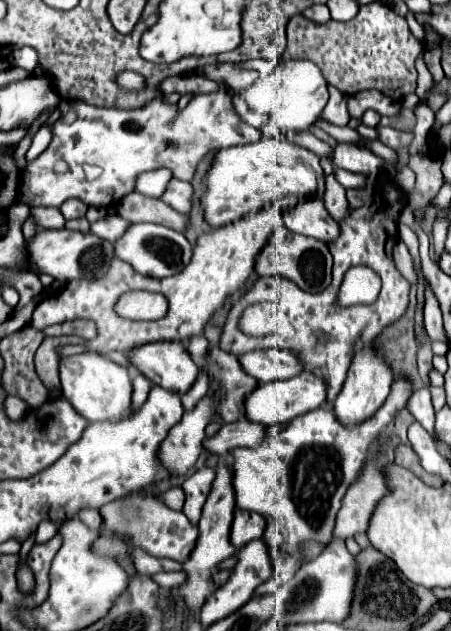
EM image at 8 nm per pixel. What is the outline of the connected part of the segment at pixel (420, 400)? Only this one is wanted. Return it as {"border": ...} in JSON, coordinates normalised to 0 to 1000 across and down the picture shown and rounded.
{"border":[[[949,612],[922,618],[905,634],[905,653],[918,659],[927,672],[936,672],[953,688],[962,688],[962,647],[953,634]]]}

